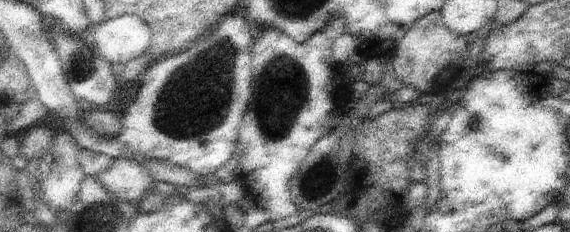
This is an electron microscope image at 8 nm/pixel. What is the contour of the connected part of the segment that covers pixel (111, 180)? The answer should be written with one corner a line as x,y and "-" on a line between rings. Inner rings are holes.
114,158
108,170
96,174
94,178
118,200
126,200
137,206
155,183
145,165
128,158

